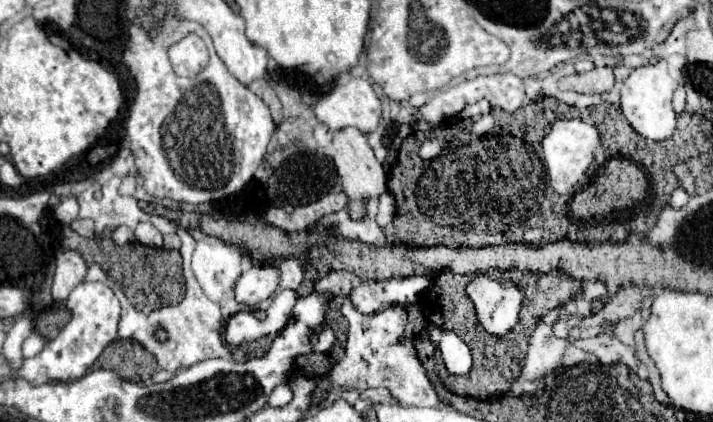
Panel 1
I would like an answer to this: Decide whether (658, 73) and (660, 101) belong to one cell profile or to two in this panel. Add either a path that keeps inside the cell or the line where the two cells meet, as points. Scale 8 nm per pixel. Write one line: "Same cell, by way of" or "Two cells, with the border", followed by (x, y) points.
Same cell, by way of (662, 87)

